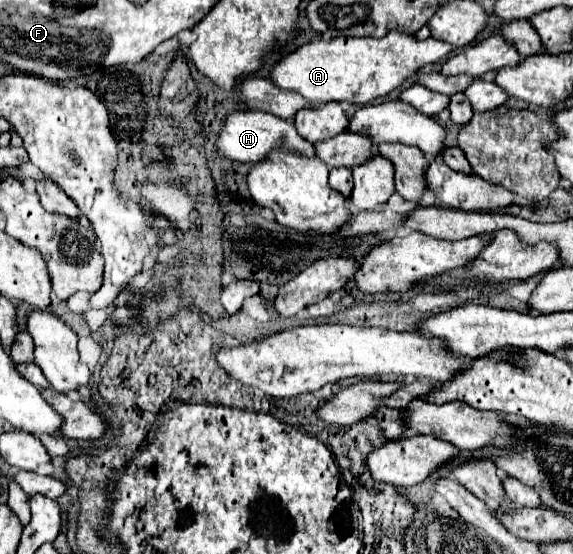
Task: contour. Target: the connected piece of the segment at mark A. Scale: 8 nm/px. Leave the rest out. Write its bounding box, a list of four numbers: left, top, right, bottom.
[272,31,452,107]

